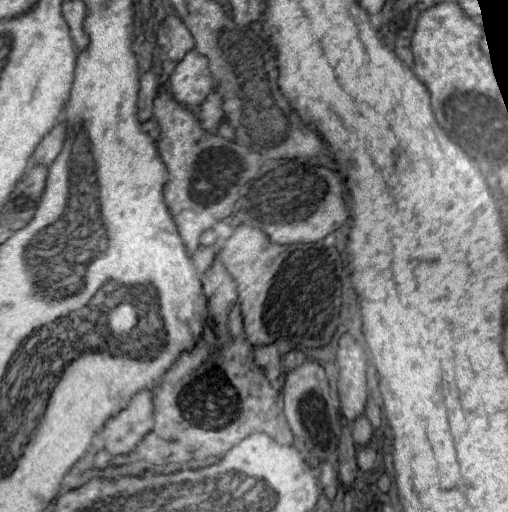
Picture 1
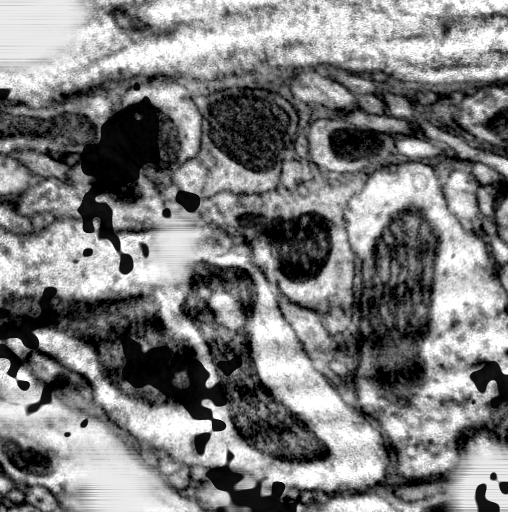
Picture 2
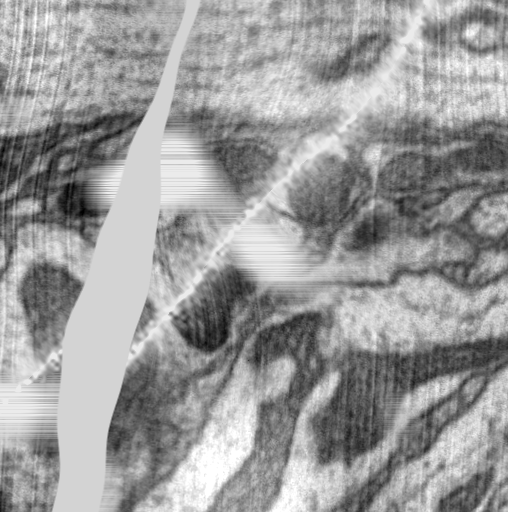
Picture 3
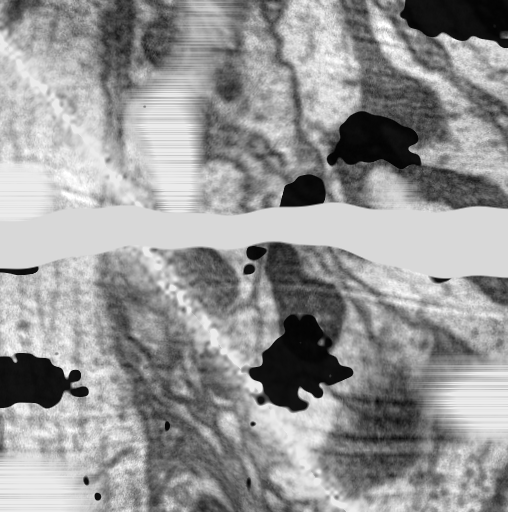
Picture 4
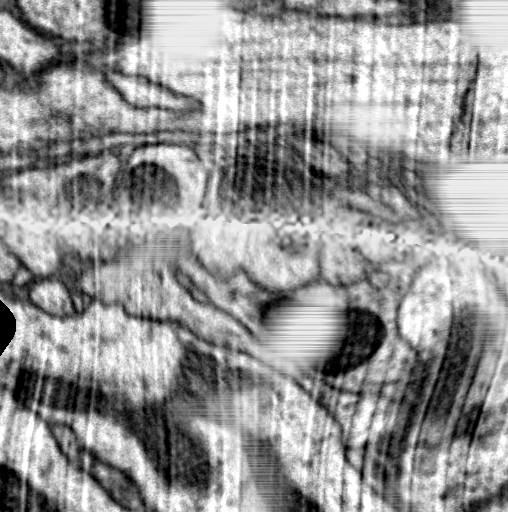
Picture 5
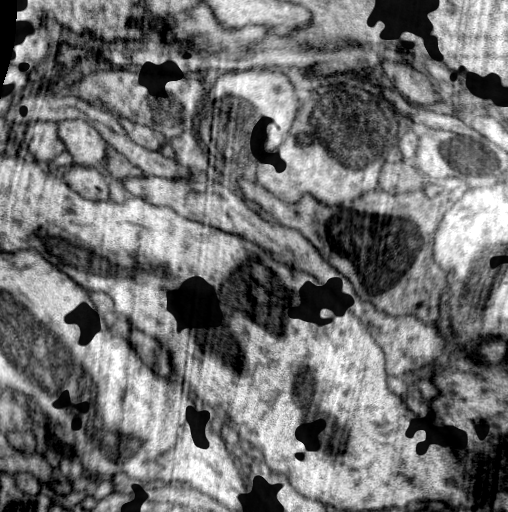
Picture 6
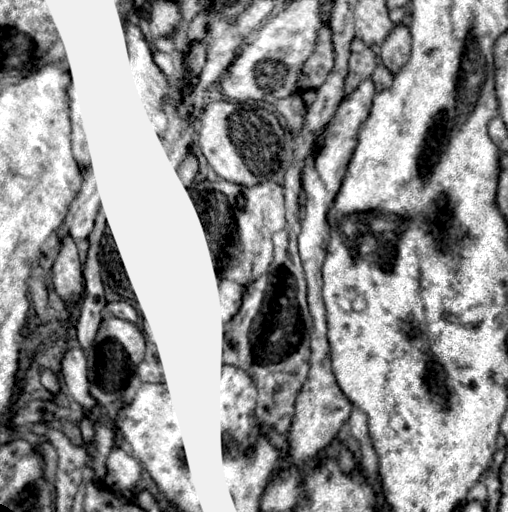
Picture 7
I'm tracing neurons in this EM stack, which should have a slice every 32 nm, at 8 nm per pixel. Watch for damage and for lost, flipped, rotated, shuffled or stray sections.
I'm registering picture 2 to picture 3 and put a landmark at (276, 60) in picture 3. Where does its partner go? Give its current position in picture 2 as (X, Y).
(213, 9)

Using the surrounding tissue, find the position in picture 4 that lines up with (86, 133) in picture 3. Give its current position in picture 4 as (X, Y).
(145, 376)

